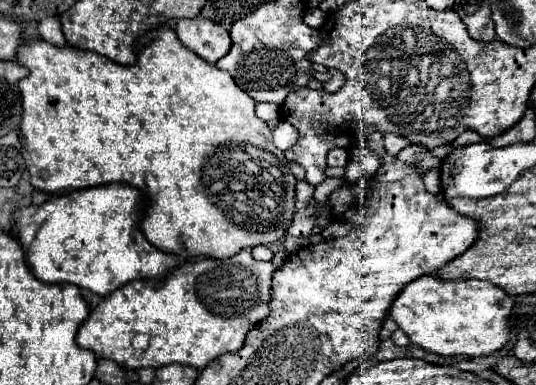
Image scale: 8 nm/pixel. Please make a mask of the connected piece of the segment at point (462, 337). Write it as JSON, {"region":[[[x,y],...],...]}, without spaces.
{"region":[[[424,274],[400,290],[392,302],[390,318],[424,350],[440,356],[474,358],[492,354],[506,344],[512,306],[512,298],[492,282],[462,278],[444,282],[436,274]]]}

